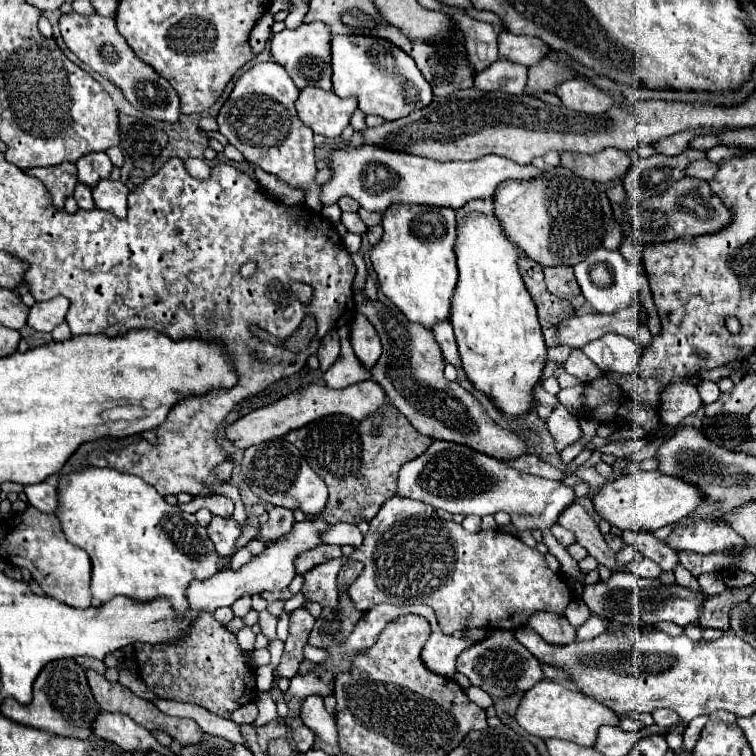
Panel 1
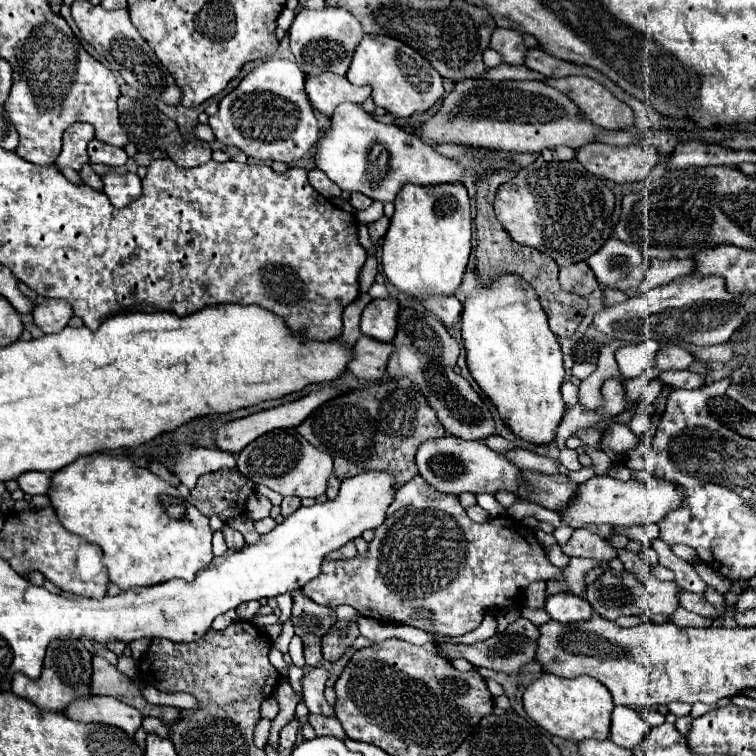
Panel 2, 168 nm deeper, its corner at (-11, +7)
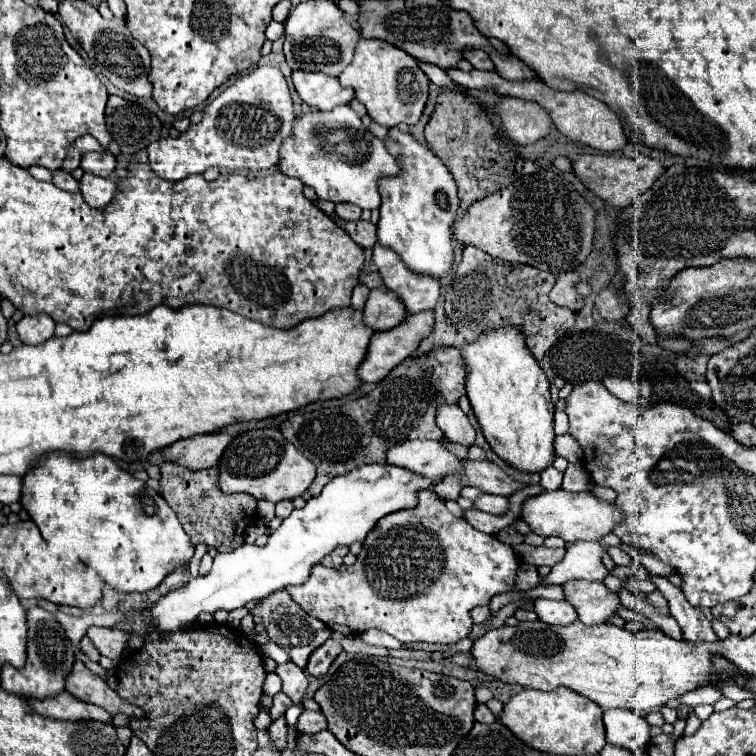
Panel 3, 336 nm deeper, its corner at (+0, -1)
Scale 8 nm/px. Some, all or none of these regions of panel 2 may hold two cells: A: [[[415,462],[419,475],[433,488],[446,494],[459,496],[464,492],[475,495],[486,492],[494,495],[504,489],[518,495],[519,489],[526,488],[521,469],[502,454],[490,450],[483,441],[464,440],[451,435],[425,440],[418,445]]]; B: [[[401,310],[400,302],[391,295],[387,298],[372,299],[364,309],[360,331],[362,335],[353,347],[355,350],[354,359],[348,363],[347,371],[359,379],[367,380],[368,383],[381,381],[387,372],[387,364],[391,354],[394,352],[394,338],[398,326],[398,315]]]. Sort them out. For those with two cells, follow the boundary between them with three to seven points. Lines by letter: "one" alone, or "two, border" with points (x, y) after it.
A: one
B: two, border (362, 335), (368, 335), (381, 341), (392, 342)

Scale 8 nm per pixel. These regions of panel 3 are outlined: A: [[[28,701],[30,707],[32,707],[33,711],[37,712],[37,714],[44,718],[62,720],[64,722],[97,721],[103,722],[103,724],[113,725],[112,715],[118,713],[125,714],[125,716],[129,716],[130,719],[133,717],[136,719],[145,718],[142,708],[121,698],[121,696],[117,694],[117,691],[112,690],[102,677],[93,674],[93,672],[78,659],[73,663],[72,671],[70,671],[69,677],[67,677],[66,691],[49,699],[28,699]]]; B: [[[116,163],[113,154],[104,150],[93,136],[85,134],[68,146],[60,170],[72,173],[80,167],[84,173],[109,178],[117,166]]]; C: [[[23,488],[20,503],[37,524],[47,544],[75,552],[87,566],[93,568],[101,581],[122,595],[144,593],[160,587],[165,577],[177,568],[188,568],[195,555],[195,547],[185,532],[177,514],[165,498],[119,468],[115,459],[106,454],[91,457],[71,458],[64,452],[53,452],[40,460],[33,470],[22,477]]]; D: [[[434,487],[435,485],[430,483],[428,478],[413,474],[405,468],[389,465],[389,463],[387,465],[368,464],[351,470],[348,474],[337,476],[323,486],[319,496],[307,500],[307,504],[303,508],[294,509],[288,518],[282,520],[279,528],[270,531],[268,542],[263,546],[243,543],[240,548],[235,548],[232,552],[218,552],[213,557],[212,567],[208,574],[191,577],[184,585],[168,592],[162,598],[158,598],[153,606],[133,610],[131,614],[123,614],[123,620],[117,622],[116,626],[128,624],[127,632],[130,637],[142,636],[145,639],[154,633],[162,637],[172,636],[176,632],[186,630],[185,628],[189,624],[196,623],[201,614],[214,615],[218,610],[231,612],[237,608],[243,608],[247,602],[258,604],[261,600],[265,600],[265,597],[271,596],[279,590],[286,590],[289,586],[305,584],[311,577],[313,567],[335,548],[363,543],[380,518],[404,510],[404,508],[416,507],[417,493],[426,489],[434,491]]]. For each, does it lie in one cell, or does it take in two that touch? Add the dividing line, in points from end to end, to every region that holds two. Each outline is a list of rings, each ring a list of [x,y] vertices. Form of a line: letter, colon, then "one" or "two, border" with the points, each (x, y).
A: two, border (66, 691), (83, 701), (99, 705), (111, 715)
B: two, border (104, 150), (88, 148), (80, 157), (80, 166)
C: one
D: one

